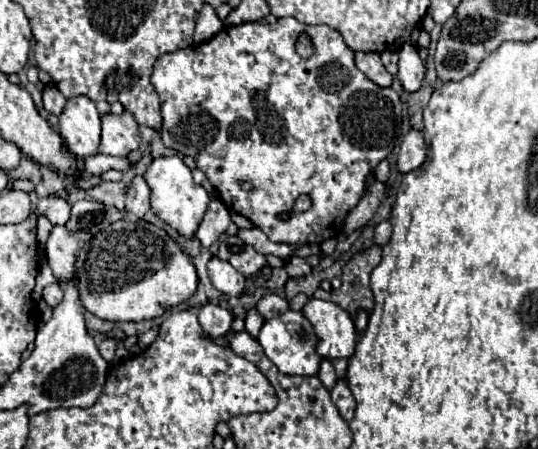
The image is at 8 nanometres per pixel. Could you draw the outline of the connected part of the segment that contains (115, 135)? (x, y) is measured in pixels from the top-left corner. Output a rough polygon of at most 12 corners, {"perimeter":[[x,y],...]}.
{"perimeter":[[122,115],[102,117],[98,151],[126,157],[138,149],[136,119]]}

